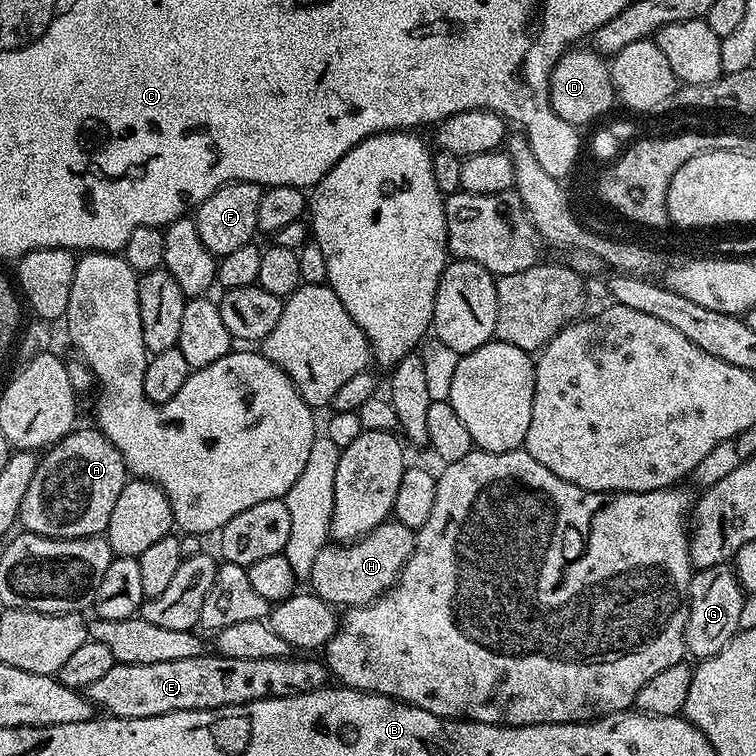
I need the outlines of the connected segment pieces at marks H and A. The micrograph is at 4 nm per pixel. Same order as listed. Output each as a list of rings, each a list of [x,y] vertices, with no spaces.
[[[389,518],[383,524],[370,530],[366,535],[351,542],[332,542],[327,548],[314,558],[314,570],[310,570],[307,579],[312,583],[311,591],[318,598],[322,598],[333,606],[341,606],[345,609],[361,608],[363,604],[374,602],[383,592],[388,591],[400,578],[400,572],[406,566],[410,554],[416,548],[416,532],[410,526],[402,526],[395,518]]]
[[[92,426],[79,428],[62,437],[39,457],[34,478],[30,478],[30,486],[26,486],[26,498],[22,498],[20,507],[18,524],[23,531],[55,540],[81,540],[84,536],[107,533],[110,510],[114,510],[114,502],[118,502],[118,494],[122,494],[122,486],[129,479],[130,473],[122,454],[113,446],[109,437],[103,436]]]

